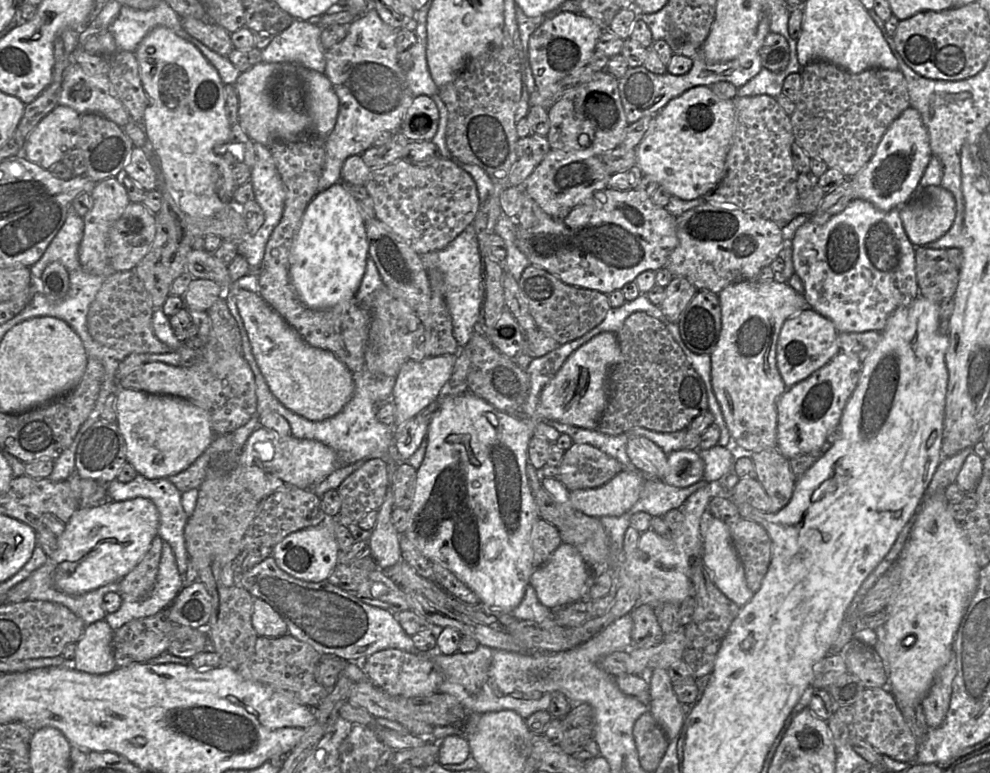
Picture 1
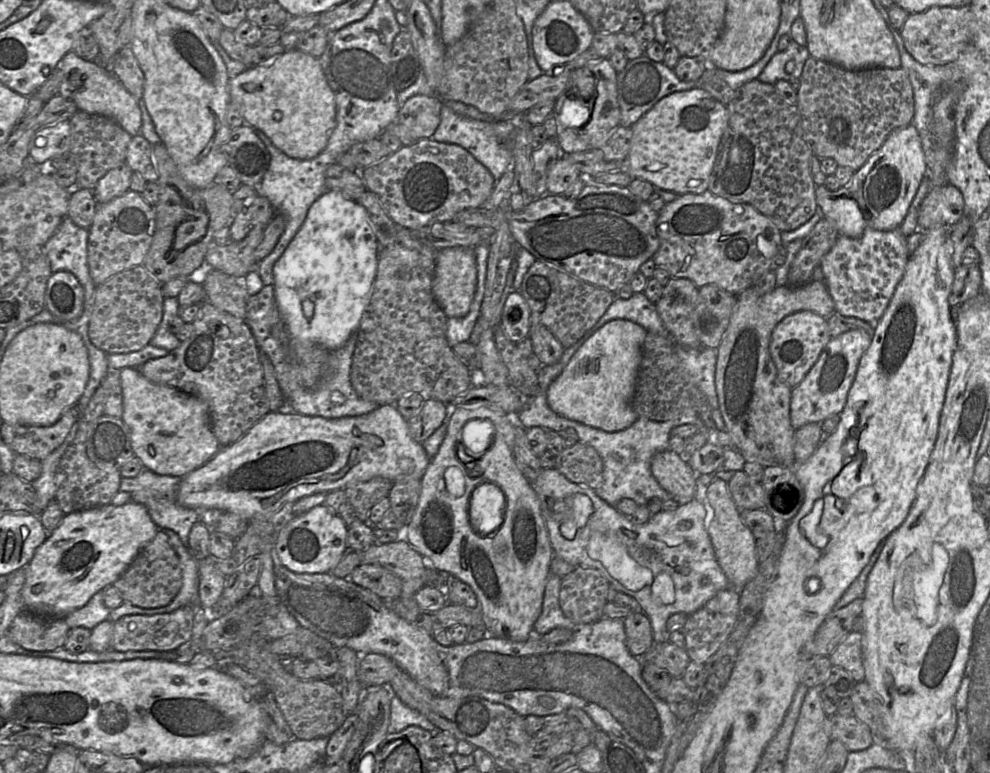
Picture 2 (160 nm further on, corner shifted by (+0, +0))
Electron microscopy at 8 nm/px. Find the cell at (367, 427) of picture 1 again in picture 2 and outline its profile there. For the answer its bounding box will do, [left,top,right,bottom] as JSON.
[245,270,379,419]

